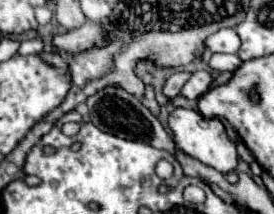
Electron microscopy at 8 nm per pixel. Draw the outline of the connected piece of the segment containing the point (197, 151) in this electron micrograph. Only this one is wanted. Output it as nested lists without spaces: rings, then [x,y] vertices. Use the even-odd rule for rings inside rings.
[[[174,109],[168,117],[168,127],[172,131],[174,143],[178,145],[178,151],[198,159],[204,165],[214,167],[220,173],[228,173],[234,171],[238,167],[238,153],[236,153],[236,143],[230,141],[230,137],[226,135],[224,125],[218,119],[206,119],[202,117],[198,111],[192,109]]]

